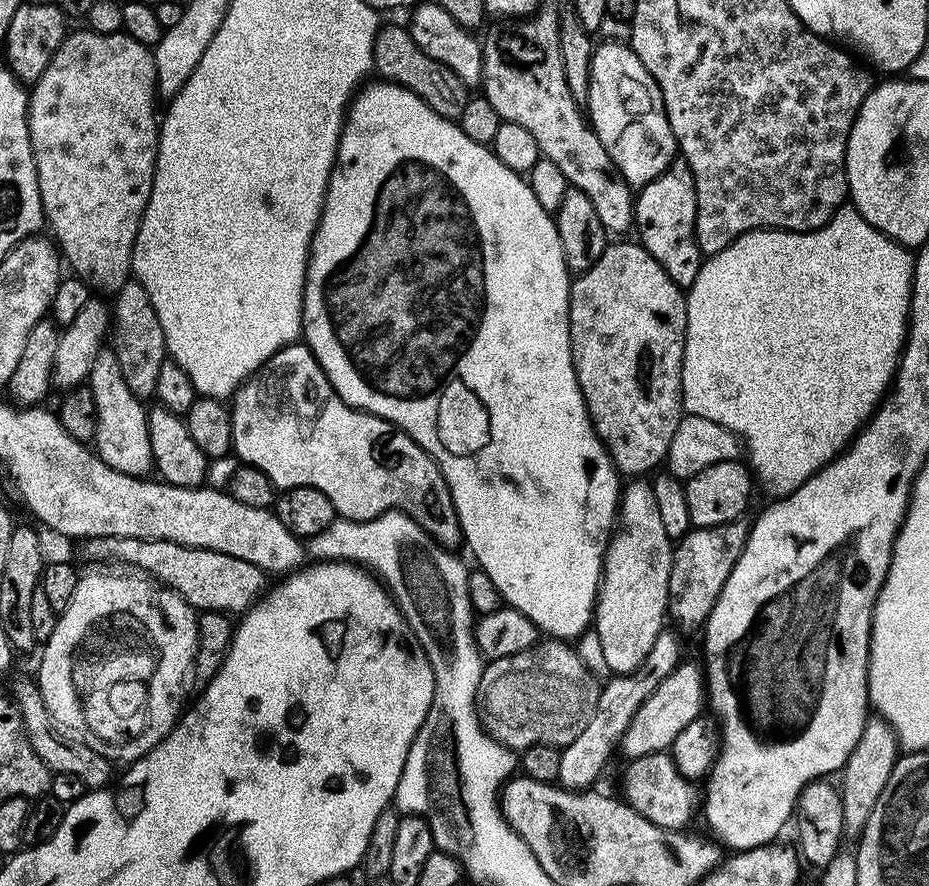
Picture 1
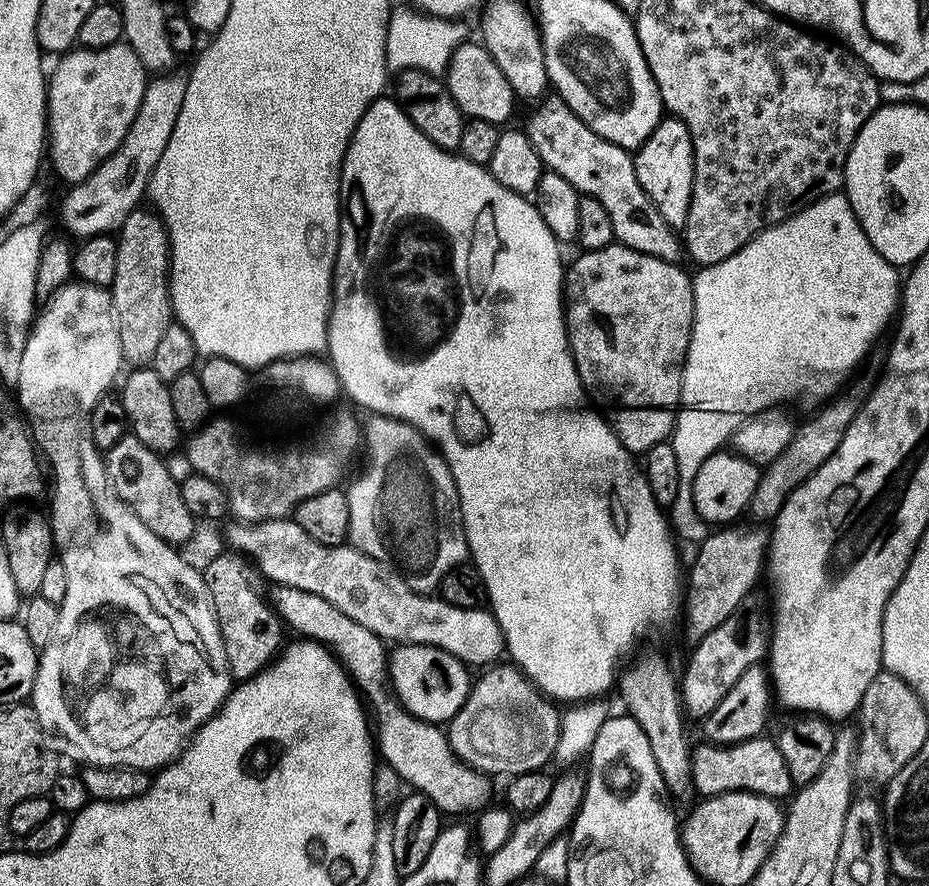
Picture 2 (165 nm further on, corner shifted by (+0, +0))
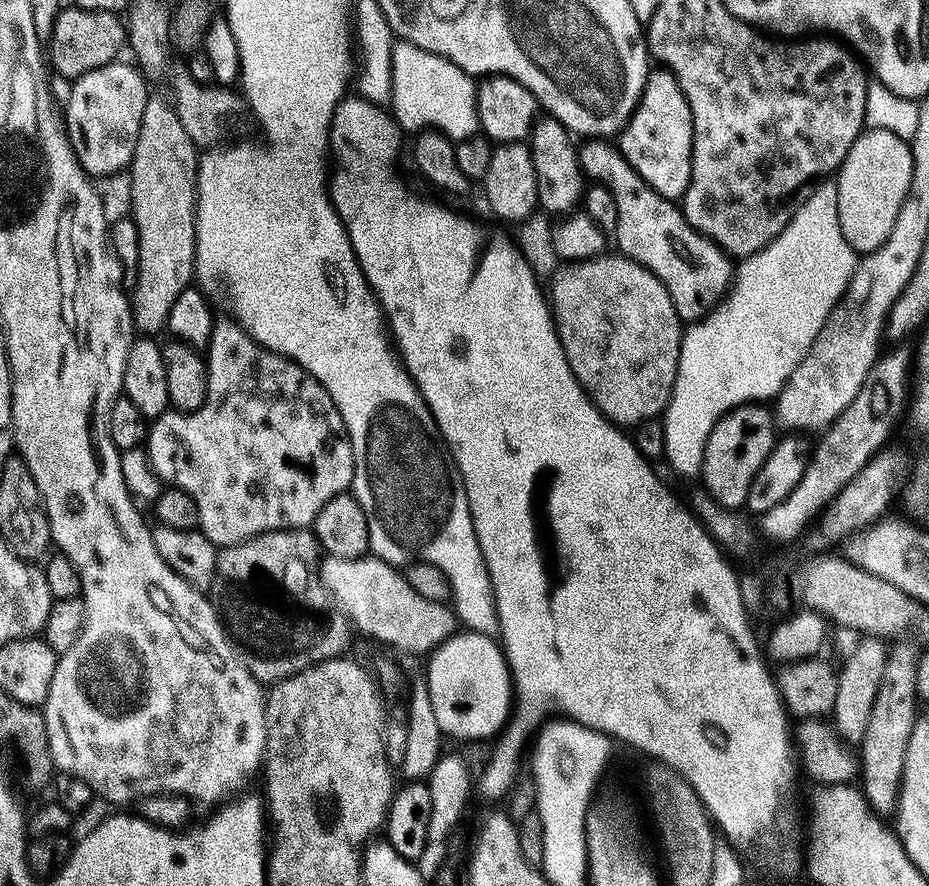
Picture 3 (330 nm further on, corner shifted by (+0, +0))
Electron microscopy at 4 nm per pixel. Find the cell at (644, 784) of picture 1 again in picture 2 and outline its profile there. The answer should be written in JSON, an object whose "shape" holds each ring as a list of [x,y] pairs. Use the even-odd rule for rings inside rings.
{"shape":[[[767,736],[748,739],[746,742],[730,745],[713,745],[708,742],[694,746],[691,751],[692,784],[699,797],[721,796],[723,793],[750,792],[775,800],[787,797],[793,789],[793,782],[786,770],[785,758],[779,745]]]}

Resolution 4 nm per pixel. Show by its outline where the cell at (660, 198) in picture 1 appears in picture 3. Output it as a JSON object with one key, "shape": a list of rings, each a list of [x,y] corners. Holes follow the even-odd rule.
{"shape":[[[656,66],[651,69],[646,78],[646,86],[642,90],[642,98],[638,102],[638,106],[634,110],[634,114],[628,120],[627,126],[624,128],[623,132],[619,133],[618,136],[618,147],[620,149],[620,155],[626,158],[626,162],[635,170],[641,178],[643,178],[645,185],[647,187],[653,188],[658,195],[662,198],[673,202],[683,201],[685,194],[687,193],[687,188],[690,186],[691,182],[691,160],[692,160],[692,115],[690,114],[690,106],[686,102],[686,94],[682,94],[682,86],[678,86],[678,82],[674,78],[674,74],[668,71],[667,68],[663,66]]]}

